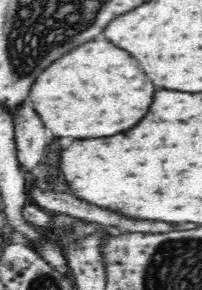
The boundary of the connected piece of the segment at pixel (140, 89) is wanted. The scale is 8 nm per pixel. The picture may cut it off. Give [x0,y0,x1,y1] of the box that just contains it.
[28,42,154,138]

